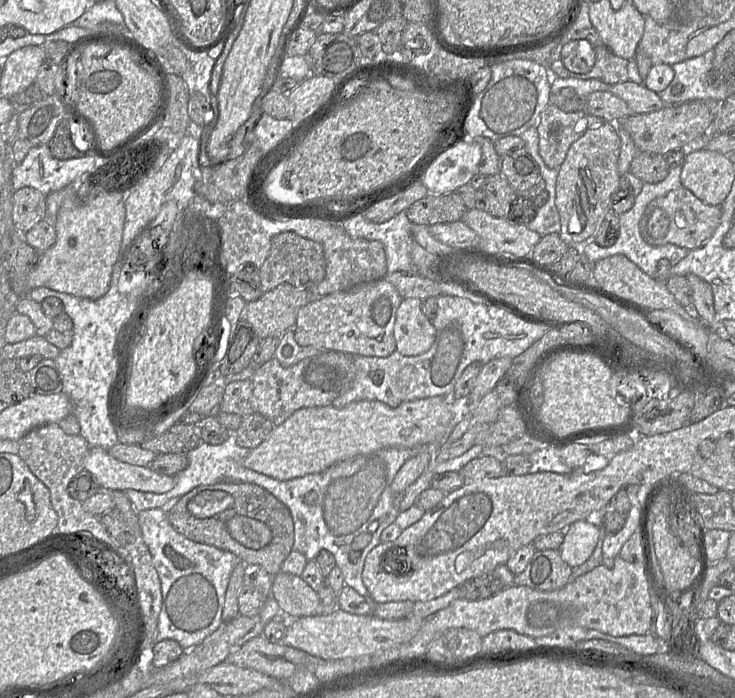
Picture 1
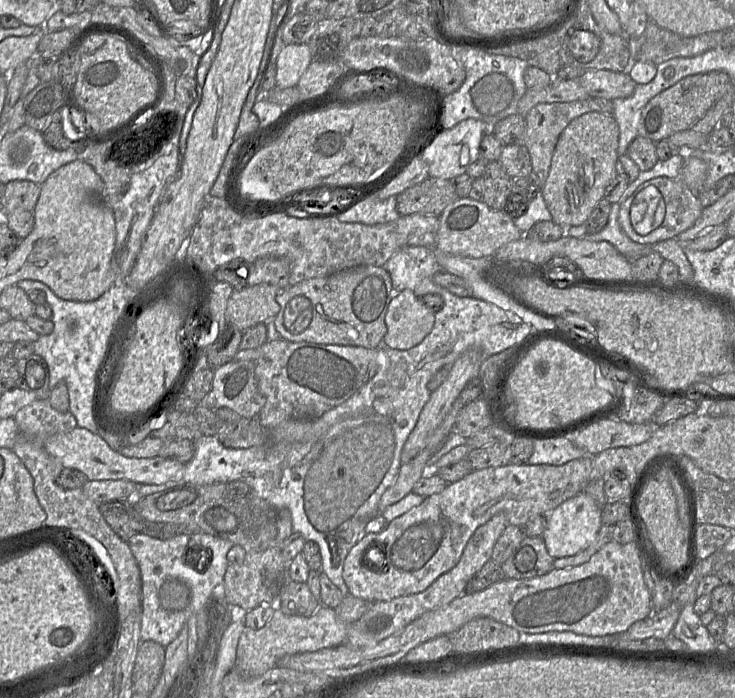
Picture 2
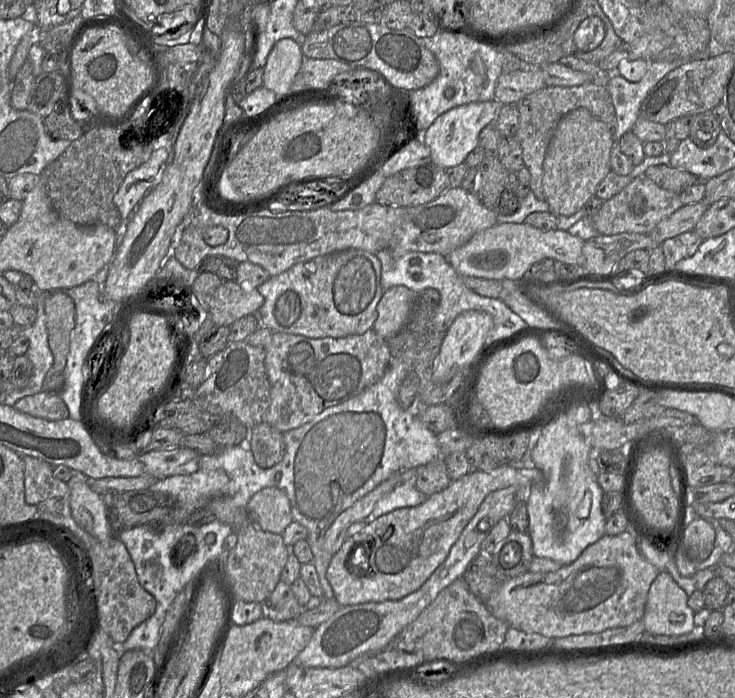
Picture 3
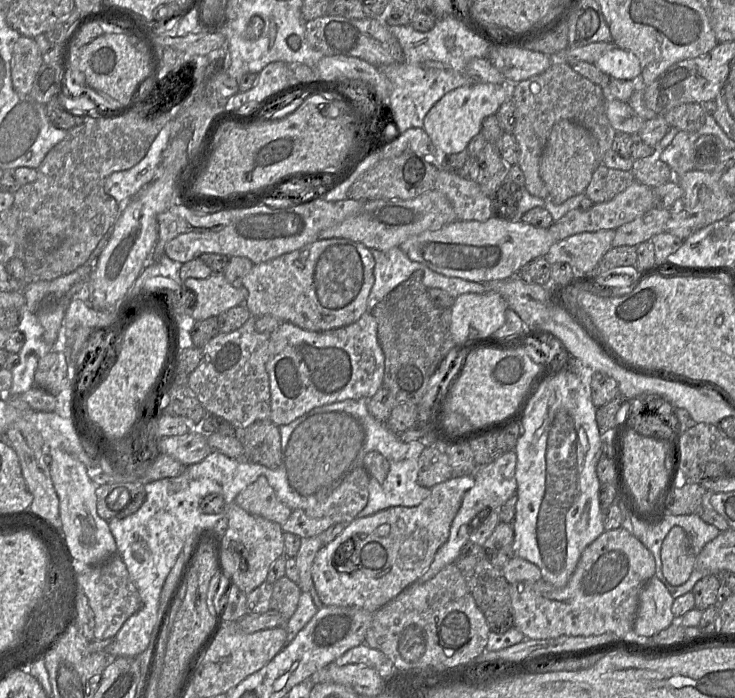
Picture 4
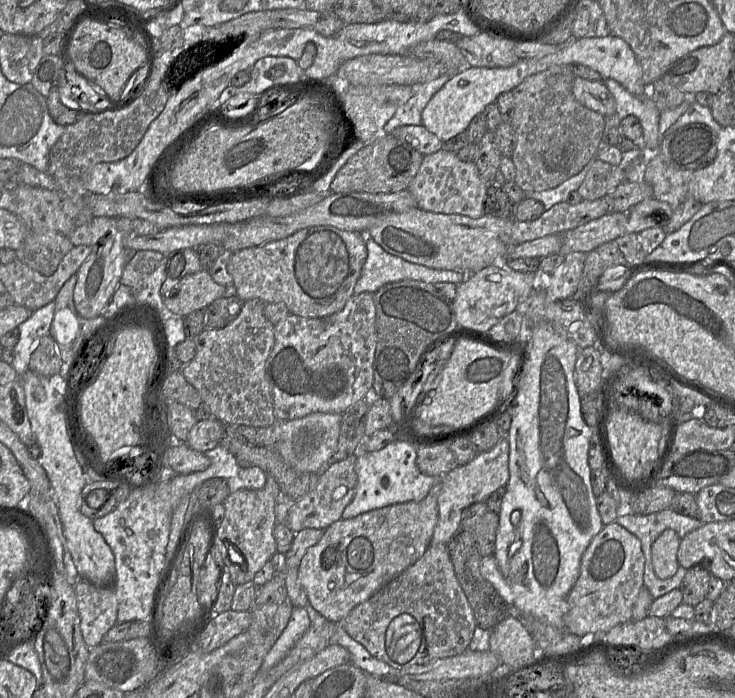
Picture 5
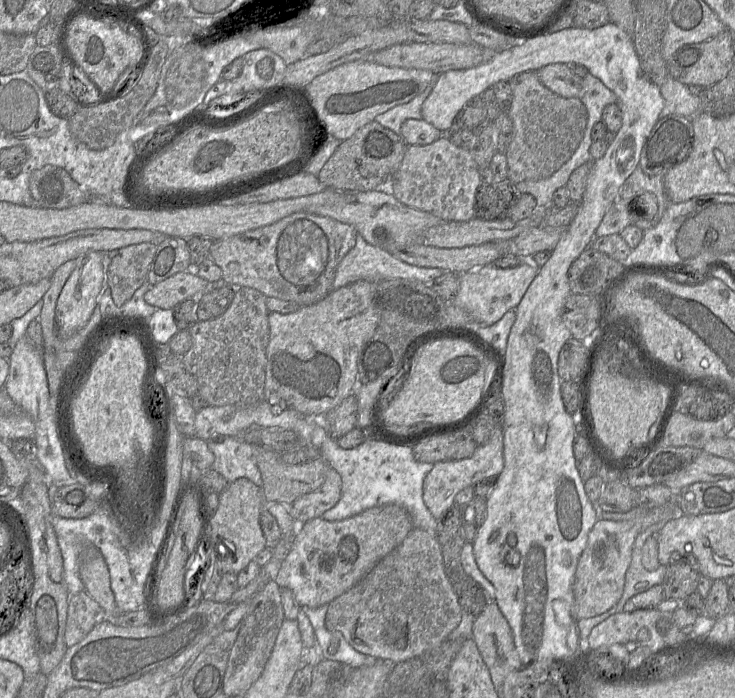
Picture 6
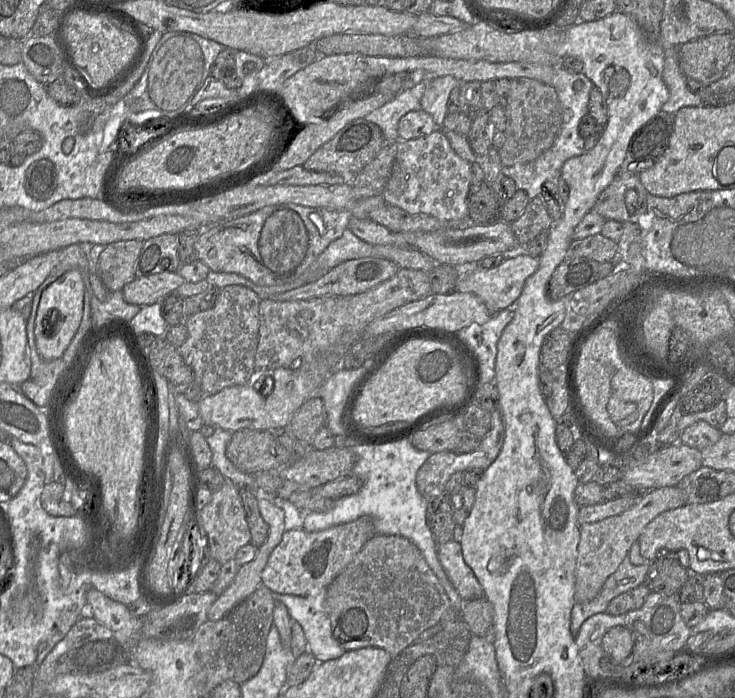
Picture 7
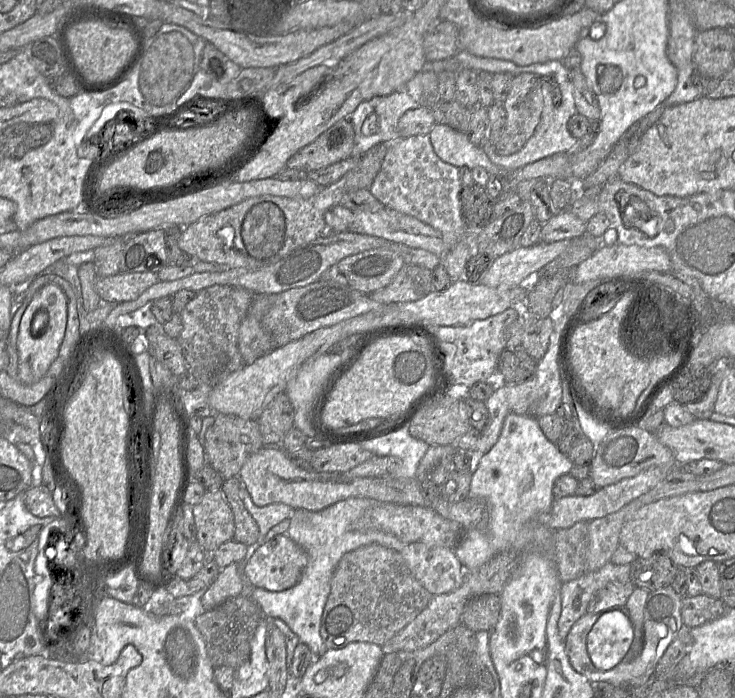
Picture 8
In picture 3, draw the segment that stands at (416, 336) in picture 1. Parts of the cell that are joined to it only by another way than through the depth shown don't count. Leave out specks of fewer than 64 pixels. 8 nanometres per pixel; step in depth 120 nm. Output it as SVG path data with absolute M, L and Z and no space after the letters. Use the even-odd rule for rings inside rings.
M403 285L386 290L377 305L375 332L385 340L397 334L407 323L416 299L417 295Z

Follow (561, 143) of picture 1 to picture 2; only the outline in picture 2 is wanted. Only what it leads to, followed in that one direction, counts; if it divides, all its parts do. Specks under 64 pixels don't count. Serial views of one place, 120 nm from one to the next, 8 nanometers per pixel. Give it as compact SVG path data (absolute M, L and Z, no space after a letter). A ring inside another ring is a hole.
M588 97L584 100L566 103L541 103L534 106L525 115L524 145L529 151L532 171L538 178L539 189L542 189L548 178L553 153L561 133L572 120L591 111L613 115L613 103L611 100L600 97Z

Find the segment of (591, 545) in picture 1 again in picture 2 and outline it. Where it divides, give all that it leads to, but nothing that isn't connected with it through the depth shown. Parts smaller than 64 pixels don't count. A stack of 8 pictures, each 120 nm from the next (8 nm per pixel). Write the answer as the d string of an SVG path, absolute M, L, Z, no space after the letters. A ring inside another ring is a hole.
M581 492L550 512L546 517L546 527L541 537L549 555L554 559L569 557L594 544L602 526L602 508L592 496Z

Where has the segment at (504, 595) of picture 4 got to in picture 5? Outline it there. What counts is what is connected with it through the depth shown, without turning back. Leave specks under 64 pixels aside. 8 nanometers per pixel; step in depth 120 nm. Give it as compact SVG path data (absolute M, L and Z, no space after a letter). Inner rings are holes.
M460 529L447 544L456 577L473 609L477 626L492 630L509 616L509 605L480 571L482 555L472 529Z

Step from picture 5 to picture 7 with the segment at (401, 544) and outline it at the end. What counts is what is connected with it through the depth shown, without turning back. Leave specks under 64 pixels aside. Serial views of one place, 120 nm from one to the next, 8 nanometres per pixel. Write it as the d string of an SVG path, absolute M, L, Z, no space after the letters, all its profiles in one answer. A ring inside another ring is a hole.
M368 516L321 531L309 532L303 528L286 530L262 571L262 585L274 593L315 595L327 589L375 535L373 520Z

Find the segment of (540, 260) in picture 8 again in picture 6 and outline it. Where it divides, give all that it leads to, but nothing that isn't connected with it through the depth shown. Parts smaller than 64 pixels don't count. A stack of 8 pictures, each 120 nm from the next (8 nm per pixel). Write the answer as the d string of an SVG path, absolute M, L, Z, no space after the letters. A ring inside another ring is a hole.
M533 256L520 258L523 259L523 263L513 268L499 268L487 264L465 273L457 273L459 289L453 302L466 310L480 325L496 323L506 312L516 309L539 271L540 267L535 265Z

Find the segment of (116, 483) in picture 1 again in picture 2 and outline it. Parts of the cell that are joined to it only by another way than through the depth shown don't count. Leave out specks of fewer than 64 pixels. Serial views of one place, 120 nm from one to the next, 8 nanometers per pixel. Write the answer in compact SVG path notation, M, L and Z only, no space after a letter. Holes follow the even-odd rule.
M76 427L72 431L56 434L45 442L46 450L60 459L64 468L82 472L89 481L126 480L138 485L159 485L169 481L180 481L184 476L185 464L164 458L128 458L114 451L98 435Z

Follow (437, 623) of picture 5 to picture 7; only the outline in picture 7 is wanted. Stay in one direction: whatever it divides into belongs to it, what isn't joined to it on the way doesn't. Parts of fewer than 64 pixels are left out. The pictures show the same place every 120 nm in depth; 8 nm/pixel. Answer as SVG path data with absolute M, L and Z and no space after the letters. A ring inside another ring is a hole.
M375 535L371 538L327 587L325 602L333 637L343 649L377 647L392 657L421 640L423 633L434 627L452 607L445 589L419 548L407 538L396 535Z

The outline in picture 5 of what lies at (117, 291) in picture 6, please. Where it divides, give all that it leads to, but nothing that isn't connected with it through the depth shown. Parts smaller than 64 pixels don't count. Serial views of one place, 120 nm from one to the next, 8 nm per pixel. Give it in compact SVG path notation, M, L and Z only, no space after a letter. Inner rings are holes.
M155 250L129 252L120 283L138 292L147 276L155 270L164 255Z

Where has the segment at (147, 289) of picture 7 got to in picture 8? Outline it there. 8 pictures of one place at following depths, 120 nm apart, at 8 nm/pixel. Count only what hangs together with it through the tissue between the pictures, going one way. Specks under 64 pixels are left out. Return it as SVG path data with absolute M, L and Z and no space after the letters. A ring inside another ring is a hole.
M119 273L100 277L95 289L103 302L118 304L137 299L145 290L159 282L157 273Z

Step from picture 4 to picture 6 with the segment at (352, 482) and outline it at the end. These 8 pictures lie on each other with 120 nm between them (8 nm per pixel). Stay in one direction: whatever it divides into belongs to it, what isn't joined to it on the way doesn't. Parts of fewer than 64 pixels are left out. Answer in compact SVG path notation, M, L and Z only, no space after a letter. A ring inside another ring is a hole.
M330 467L322 486L297 499L292 508L296 511L297 521L302 524L307 520L319 518L324 512L334 507L342 495L342 478Z

